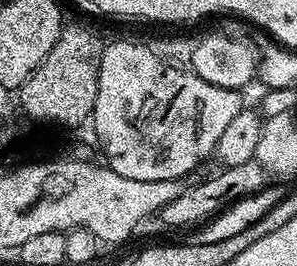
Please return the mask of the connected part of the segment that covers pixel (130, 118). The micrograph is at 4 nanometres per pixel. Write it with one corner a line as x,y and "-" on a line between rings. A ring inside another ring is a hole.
115,41
115,44
104,48
101,55
101,67
99,68
99,78
97,79
97,99
95,100
95,111
93,114
93,122
95,121
95,137
99,140
99,145
103,148
106,164
113,170
117,171
117,175
125,175
125,179
173,179
178,181
186,178
186,173
191,173
203,160
209,158
215,152
215,144
217,139
221,139
221,135
225,132
225,127
229,127
233,115
237,115
240,109
244,108
245,101
242,101
240,90
226,89
225,87
214,86
207,83
205,79
201,79
190,68
178,69
178,64
167,64
155,58
154,55
147,53
147,49
139,49
136,45
122,45

